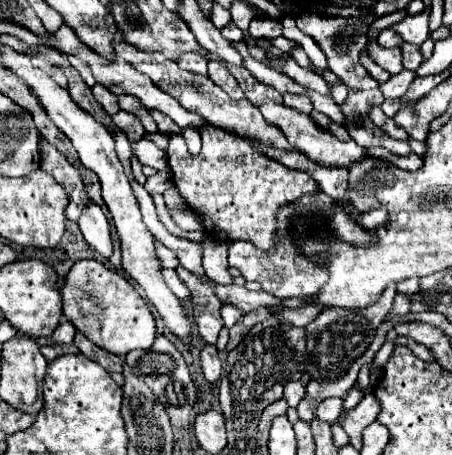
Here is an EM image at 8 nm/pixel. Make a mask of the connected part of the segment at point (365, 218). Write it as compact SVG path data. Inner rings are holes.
M379 208L379 210L369 210L369 212L357 214L357 216L359 216L361 224L363 224L365 228L369 228L369 230L373 230L373 228L385 224L385 218L387 218L387 214L385 214L383 208Z

